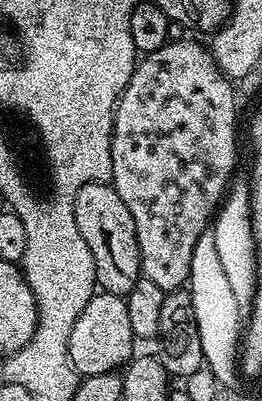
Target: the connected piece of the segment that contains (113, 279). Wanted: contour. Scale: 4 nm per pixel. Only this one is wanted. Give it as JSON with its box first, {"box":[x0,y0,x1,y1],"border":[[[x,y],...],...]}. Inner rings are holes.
{"box":[73,182,141,297],"border":[[[110,182],[83,183],[75,190],[73,213],[75,229],[81,233],[85,245],[89,245],[94,282],[104,291],[125,297],[141,277],[137,229],[125,201],[117,197]]]}

